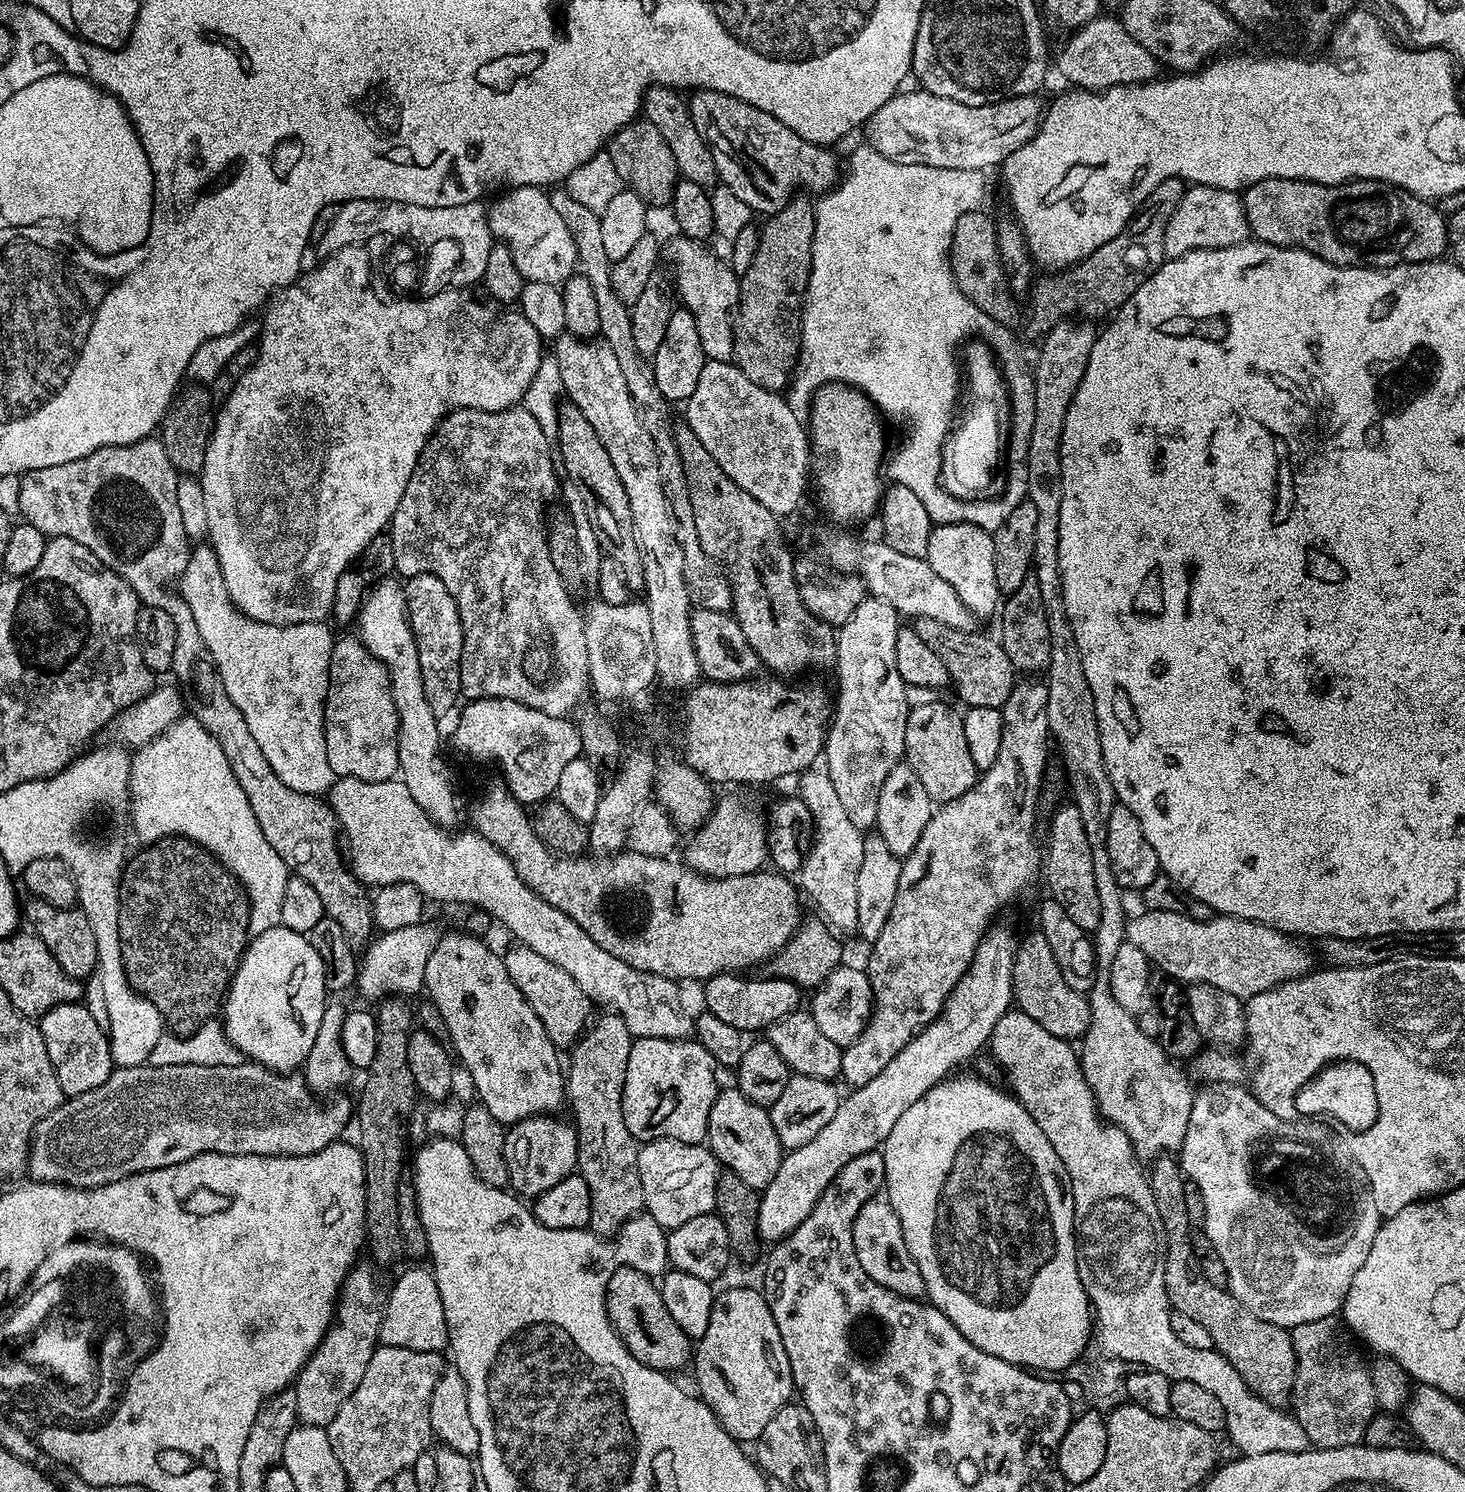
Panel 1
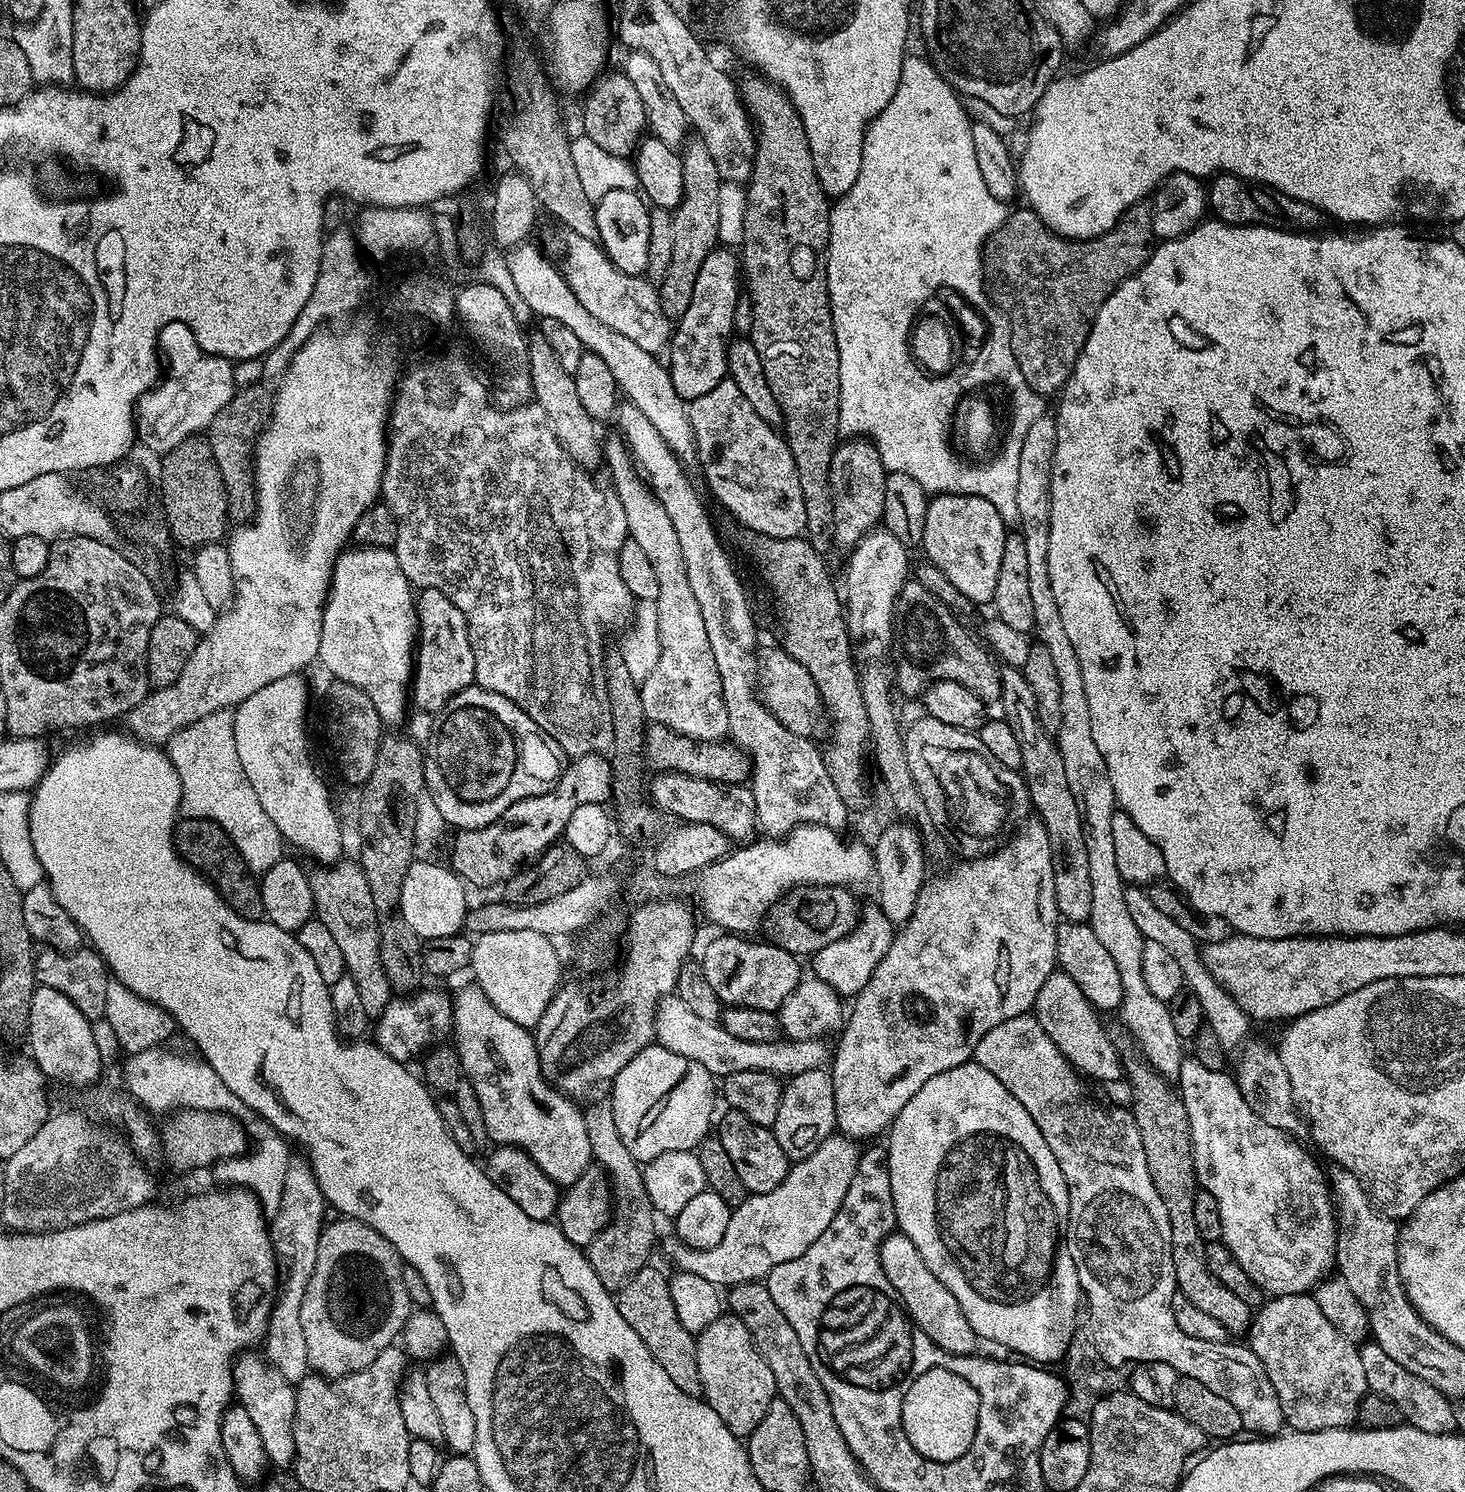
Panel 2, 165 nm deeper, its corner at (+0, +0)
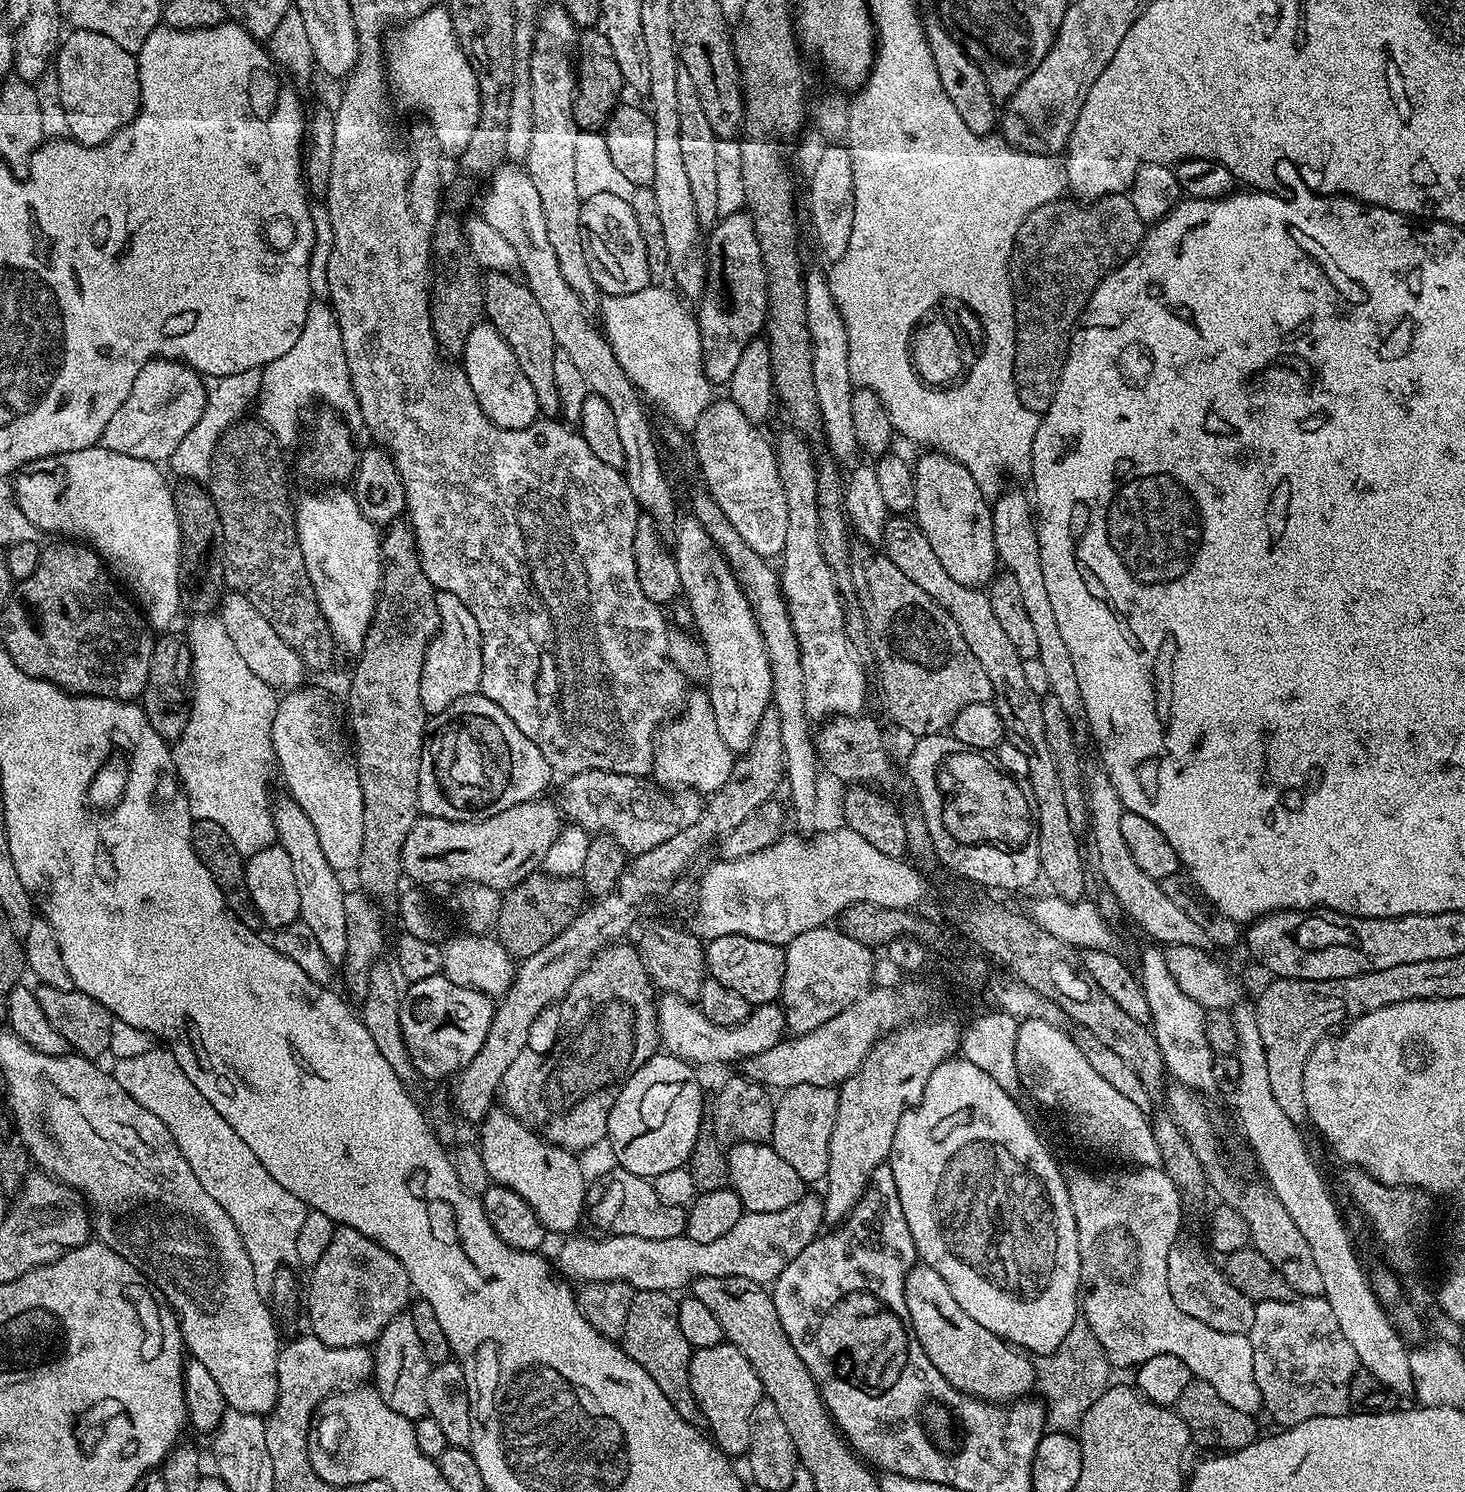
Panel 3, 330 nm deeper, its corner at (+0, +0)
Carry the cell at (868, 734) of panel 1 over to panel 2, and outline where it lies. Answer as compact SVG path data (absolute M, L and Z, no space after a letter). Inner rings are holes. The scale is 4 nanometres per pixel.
M883 526L866 533L855 548L847 553L848 569L844 572L842 600L846 605L848 631L857 641L868 644L872 652L885 651L892 643L892 615L896 596L909 579L908 554L910 548L898 542Z

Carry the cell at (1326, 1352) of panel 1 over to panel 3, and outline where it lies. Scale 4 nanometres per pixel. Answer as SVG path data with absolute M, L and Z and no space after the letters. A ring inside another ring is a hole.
M1302 1296L1286 1302L1262 1302L1254 1310L1254 1326L1248 1332L1254 1358L1254 1382L1258 1382L1263 1407L1277 1420L1281 1429L1293 1428L1310 1418L1349 1415L1350 1382L1360 1368L1354 1346L1342 1334L1330 1310L1330 1302L1323 1296Z

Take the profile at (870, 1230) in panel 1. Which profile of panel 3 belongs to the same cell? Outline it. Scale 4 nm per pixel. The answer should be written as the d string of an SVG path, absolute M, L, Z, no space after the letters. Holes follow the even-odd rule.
M917 1263L904 1275L904 1297L908 1320L930 1362L960 1392L997 1406L1027 1397L1036 1384L1032 1360L986 1326L978 1326L950 1294L950 1286L928 1264Z

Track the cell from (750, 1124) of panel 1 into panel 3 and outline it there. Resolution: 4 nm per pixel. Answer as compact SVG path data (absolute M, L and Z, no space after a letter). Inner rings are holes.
M741 1140L739 1144L731 1145L727 1153L730 1187L738 1194L745 1212L774 1214L774 1210L786 1210L786 1206L794 1206L794 1202L805 1195L806 1181L798 1178L798 1174L783 1158L778 1158L771 1143Z

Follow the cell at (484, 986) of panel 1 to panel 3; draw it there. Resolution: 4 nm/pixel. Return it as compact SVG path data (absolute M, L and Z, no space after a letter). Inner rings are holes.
M493 1107L483 1124L479 1125L478 1147L482 1162L486 1162L488 1179L514 1190L534 1210L549 1233L572 1234L582 1224L586 1179L575 1155L566 1148L551 1144L524 1121L503 1107Z

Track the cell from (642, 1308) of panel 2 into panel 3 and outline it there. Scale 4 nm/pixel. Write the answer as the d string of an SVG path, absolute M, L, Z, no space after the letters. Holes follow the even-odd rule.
M636 1292L630 1302L630 1314L626 1314L626 1330L622 1337L624 1352L658 1382L658 1390L666 1394L670 1406L686 1418L686 1422L699 1425L702 1417L700 1407L690 1390L690 1358L693 1349L686 1342L678 1327L678 1300L667 1292Z

